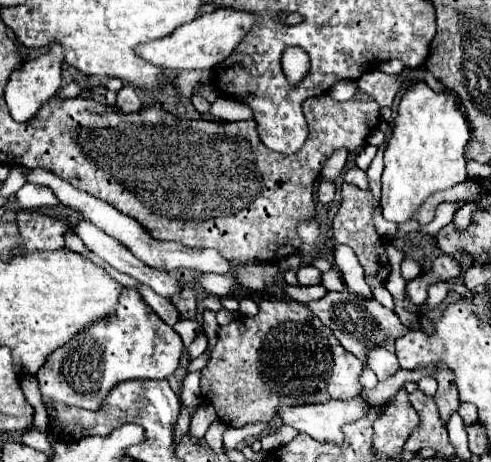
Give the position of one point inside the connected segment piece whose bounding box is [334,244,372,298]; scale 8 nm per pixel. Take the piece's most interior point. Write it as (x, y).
(345, 258)

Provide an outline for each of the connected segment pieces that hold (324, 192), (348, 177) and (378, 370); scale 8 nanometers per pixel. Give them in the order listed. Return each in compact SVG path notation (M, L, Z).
M320 182L320 188L318 188L318 200L320 200L320 204L328 206L334 200L334 192L336 192L336 188L334 188L332 182Z
M356 166L346 170L344 180L350 182L350 184L354 184L354 186L358 186L358 188L362 188L362 190L370 190L370 184L368 184L368 176L366 176L366 172L360 170L360 168L356 168Z
M372 348L368 356L368 366L378 376L378 380L386 380L400 368L396 354L386 348Z

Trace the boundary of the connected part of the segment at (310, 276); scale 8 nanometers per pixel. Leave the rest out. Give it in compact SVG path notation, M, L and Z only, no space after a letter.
M302 266L296 276L298 276L298 282L302 286L312 286L312 284L322 282L322 272L316 266Z

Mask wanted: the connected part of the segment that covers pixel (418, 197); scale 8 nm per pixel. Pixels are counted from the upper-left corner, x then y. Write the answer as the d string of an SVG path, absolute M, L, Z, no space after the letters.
M424 82L412 84L398 104L394 130L384 150L382 174L382 216L396 224L414 220L414 214L434 192L448 190L466 176L464 148L468 142L468 126L456 108L456 94L436 94Z

